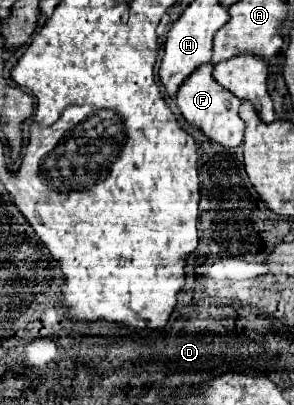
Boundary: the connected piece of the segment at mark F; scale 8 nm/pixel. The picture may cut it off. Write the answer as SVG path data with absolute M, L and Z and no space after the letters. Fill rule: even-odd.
M205 63L203 67L197 67L193 75L189 75L181 83L175 101L177 101L181 115L189 123L199 127L211 141L217 141L225 147L237 147L243 141L243 131L245 131L245 123L237 113L241 101L225 87L219 87L219 83L213 79L213 67L215 63Z

